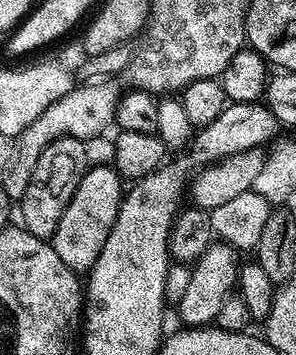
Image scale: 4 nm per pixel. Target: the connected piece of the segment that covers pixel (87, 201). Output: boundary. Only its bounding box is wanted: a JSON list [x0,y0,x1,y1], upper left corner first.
[50,167,122,275]

